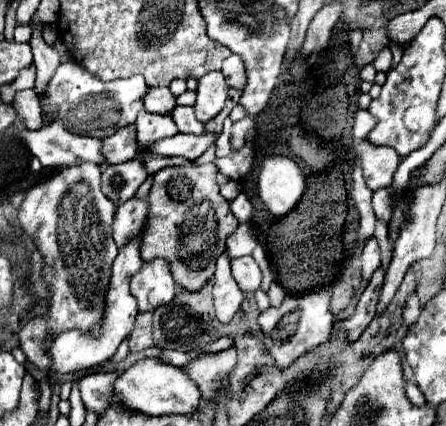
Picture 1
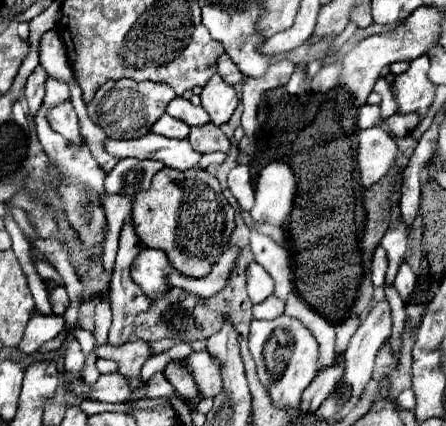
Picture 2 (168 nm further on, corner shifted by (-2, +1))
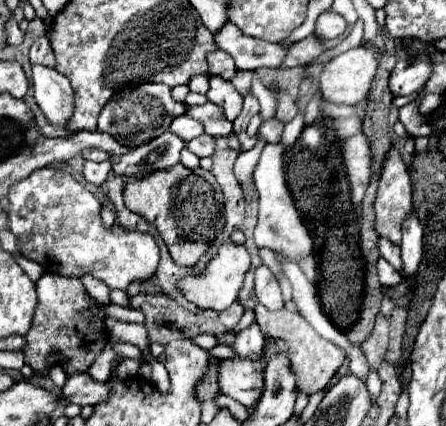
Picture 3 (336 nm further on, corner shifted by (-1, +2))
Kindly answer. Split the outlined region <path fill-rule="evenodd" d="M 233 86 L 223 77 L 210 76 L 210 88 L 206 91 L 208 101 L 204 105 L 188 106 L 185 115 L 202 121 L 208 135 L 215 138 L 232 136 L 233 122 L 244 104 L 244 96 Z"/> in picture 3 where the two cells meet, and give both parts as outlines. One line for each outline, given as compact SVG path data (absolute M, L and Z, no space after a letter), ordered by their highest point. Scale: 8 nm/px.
M210 76L210 88L206 91L207 100L220 105L230 122L235 122L244 104L244 96L233 86L223 77Z
M207 101L204 105L188 106L185 115L202 121L206 134L215 138L234 134L233 122L227 119L222 107L214 105L212 101Z

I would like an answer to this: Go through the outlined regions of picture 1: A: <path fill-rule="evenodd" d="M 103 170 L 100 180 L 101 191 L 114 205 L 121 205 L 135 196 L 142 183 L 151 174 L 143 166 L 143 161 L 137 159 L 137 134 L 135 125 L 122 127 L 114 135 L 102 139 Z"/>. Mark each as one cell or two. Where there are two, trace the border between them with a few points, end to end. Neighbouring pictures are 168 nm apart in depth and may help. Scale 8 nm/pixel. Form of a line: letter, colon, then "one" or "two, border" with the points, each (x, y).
A: two, border (136, 158), (131, 158), (118, 164), (104, 165)

